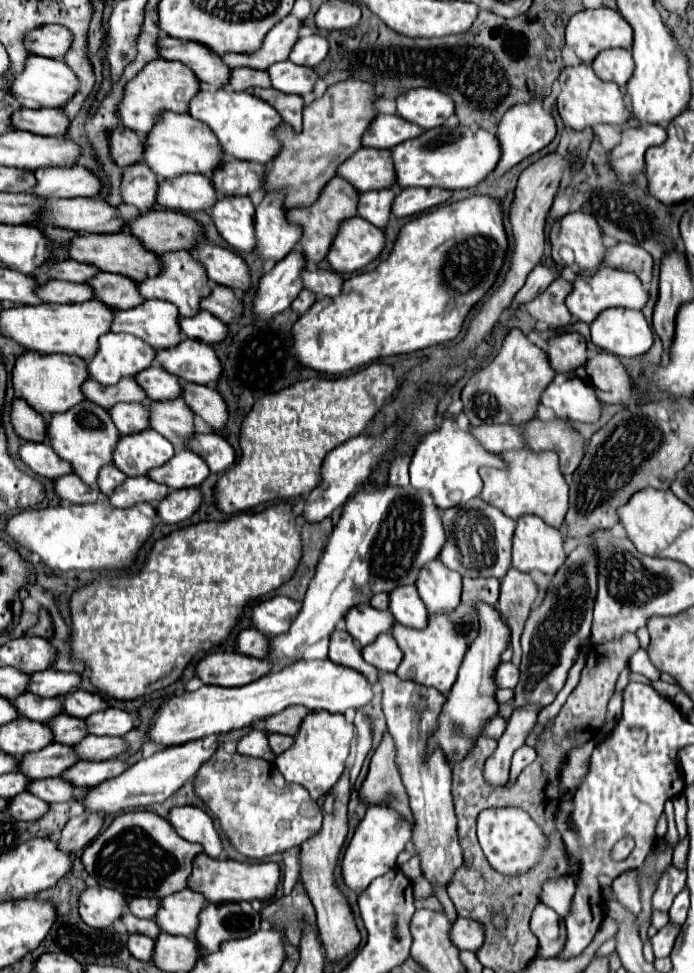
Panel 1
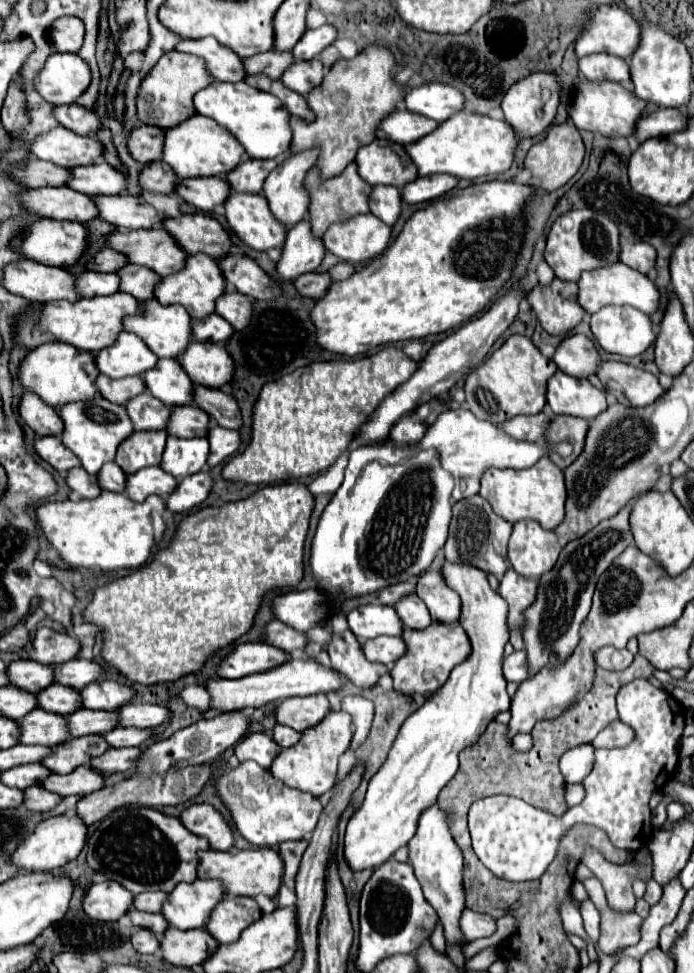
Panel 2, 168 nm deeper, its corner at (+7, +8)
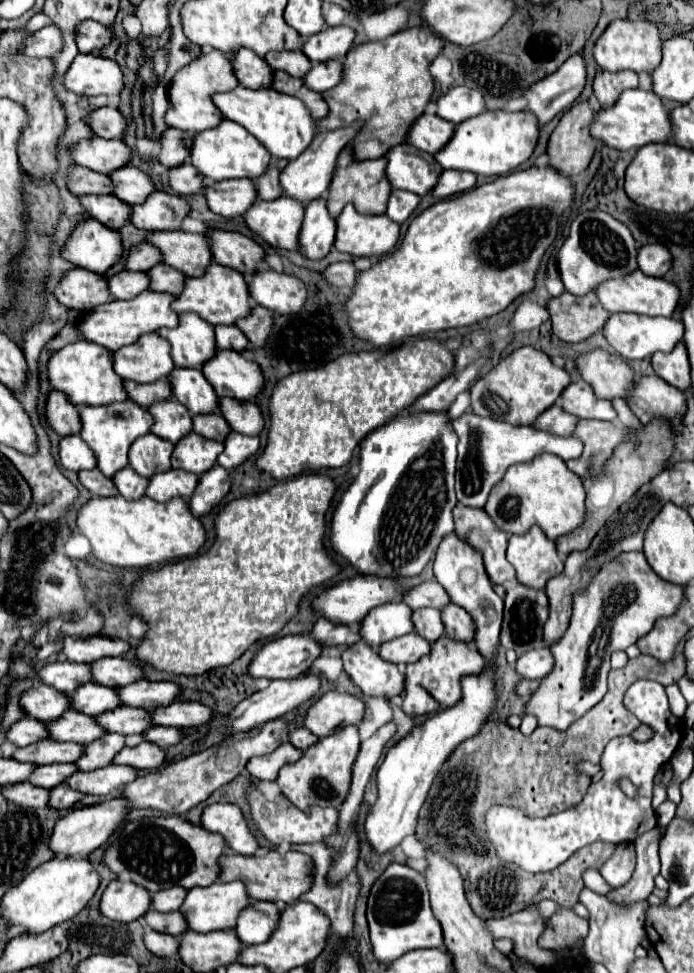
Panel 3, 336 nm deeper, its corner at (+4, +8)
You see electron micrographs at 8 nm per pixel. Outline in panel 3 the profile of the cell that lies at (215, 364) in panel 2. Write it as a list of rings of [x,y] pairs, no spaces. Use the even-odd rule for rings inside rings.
[[[217,350],[215,356],[201,366],[201,372],[209,380],[209,384],[215,388],[219,398],[229,396],[237,400],[253,400],[261,390],[261,368],[257,368],[253,360],[247,360],[233,350]]]

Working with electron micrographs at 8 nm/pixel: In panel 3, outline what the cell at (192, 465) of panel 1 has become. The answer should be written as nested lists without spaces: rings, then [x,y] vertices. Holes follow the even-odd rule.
[[[191,432],[175,444],[175,450],[171,456],[171,466],[199,476],[199,474],[207,472],[211,466],[215,466],[215,460],[221,452],[223,452],[221,442],[207,440],[207,438]]]

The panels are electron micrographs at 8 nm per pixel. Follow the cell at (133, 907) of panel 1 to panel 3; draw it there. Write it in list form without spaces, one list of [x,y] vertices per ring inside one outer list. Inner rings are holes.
[[[167,888],[167,890],[161,890],[161,892],[153,894],[151,908],[157,910],[157,912],[173,912],[173,910],[179,910],[179,906],[185,900],[185,892],[187,892],[185,888]]]

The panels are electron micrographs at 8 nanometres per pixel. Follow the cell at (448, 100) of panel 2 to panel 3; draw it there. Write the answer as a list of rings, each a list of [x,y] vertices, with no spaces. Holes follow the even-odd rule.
[[[465,86],[449,88],[445,94],[437,98],[437,116],[453,124],[459,124],[467,118],[481,114],[483,108],[485,106],[483,106],[481,92],[473,88],[465,88]]]

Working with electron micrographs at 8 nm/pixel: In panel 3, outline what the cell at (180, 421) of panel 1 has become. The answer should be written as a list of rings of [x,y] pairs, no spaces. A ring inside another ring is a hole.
[[[213,412],[213,414],[197,414],[197,416],[193,416],[193,432],[203,436],[203,438],[223,442],[227,438],[227,434],[229,434],[229,424],[217,412]]]

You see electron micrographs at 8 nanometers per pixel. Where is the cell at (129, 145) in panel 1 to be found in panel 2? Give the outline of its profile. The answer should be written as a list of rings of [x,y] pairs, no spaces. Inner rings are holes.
[[[138,126],[128,138],[128,150],[134,160],[140,164],[150,164],[154,160],[162,158],[162,140],[166,136],[166,130],[158,126]]]

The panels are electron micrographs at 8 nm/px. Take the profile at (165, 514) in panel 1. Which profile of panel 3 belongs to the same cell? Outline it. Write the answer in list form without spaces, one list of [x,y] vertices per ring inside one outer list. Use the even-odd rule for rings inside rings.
[[[213,466],[211,470],[199,476],[195,492],[187,500],[189,510],[195,516],[207,514],[215,504],[221,502],[221,498],[229,492],[229,488],[231,488],[231,480],[227,470],[221,466]]]

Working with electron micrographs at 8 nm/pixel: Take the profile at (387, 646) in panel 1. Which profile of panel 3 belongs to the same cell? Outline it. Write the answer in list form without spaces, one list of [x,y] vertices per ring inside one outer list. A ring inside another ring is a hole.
[[[411,632],[409,636],[401,636],[397,640],[389,640],[385,644],[379,646],[379,656],[387,662],[393,664],[409,664],[409,662],[417,662],[421,656],[429,654],[431,646],[425,638],[421,638],[419,634]]]

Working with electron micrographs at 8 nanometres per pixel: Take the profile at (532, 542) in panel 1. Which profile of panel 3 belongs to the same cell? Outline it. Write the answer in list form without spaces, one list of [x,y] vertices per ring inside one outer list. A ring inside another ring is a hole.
[[[537,526],[509,538],[507,560],[517,570],[517,580],[531,588],[543,590],[549,578],[563,572],[563,560],[559,558],[555,542]]]

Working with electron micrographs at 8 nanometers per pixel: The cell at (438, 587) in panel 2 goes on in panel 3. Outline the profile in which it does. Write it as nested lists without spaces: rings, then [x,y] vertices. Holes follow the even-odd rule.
[[[449,602],[445,608],[441,608],[441,620],[451,638],[461,640],[461,642],[473,642],[475,624],[461,606]]]

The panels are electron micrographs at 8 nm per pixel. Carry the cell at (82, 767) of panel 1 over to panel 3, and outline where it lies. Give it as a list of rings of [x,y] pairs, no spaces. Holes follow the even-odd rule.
[[[143,740],[135,748],[125,746],[113,758],[113,764],[125,764],[125,766],[131,766],[131,768],[137,768],[137,770],[155,770],[163,764],[163,760],[165,760],[165,750]]]

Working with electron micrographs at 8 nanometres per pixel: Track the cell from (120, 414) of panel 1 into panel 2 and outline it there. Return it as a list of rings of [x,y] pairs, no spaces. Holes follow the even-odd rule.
[[[140,394],[132,398],[126,404],[128,416],[134,422],[136,430],[166,430],[166,420],[170,420],[170,406],[166,406],[166,416],[164,416],[164,404],[146,394]]]

